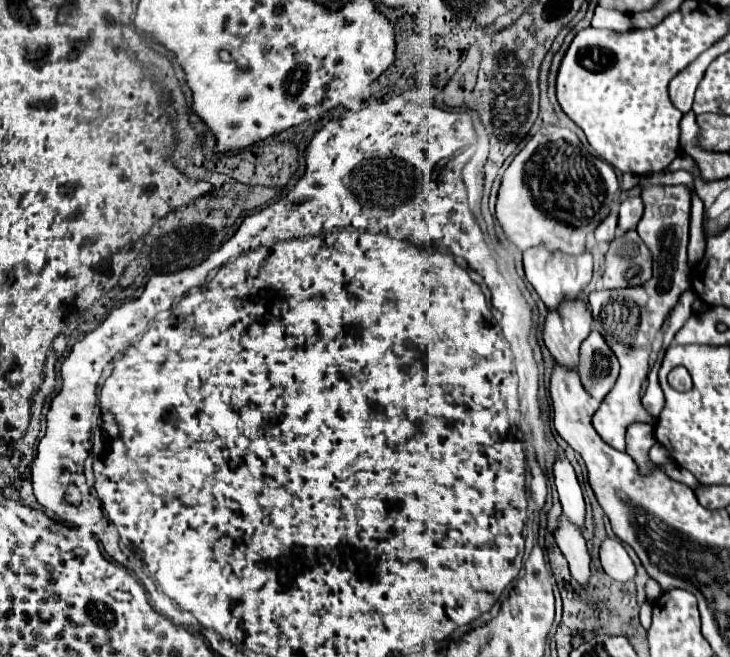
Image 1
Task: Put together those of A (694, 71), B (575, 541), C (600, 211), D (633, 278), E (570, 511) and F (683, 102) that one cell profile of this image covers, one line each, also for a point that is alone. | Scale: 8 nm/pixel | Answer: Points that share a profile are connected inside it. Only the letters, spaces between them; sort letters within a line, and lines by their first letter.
A F
B
C
D
E

